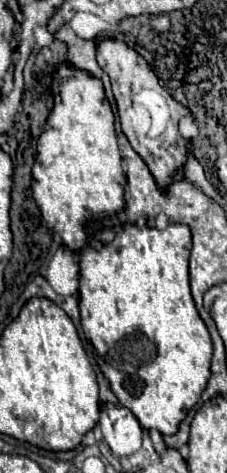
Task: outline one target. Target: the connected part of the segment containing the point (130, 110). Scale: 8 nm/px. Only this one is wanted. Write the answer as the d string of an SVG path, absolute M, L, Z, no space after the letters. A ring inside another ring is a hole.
M101 41L97 47L97 63L111 79L121 129L127 141L149 167L157 187L161 191L167 191L167 187L173 183L173 175L185 167L189 155L189 139L179 133L179 119L185 115L191 117L193 113L183 103L175 101L165 87L161 87L149 63L125 41Z

